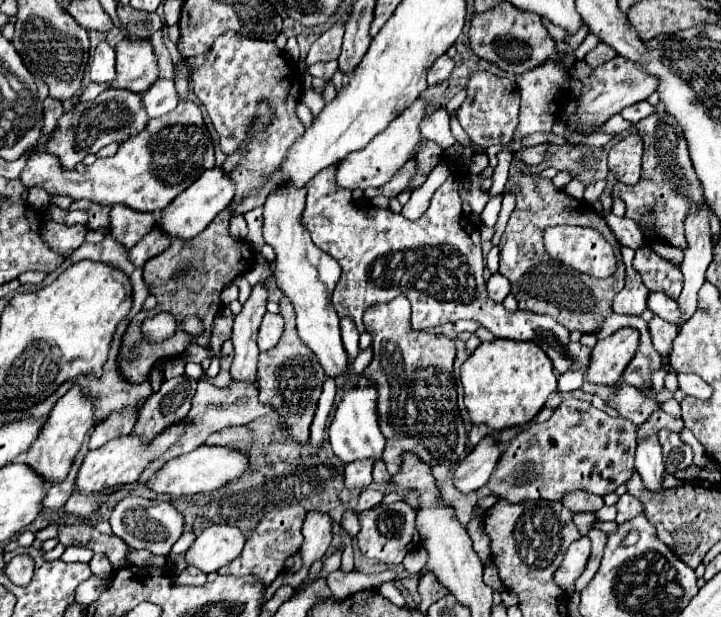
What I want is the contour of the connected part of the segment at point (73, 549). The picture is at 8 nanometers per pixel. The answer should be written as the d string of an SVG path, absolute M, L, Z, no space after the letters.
M68 546L66 552L62 554L64 562L90 562L94 556L94 552L90 548L84 546Z

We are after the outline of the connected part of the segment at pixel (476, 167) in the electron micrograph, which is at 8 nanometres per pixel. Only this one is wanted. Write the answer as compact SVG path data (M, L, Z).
M475 153L472 156L471 164L469 167L470 174L478 174L488 166L488 157L485 153Z

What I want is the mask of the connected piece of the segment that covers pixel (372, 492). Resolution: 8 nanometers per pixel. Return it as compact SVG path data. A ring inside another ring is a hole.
M366 488L366 490L362 490L360 500L358 500L358 504L356 504L356 514L360 514L360 512L366 510L366 508L372 508L372 506L380 504L382 496L384 496L384 492L380 492L380 490L376 490L376 488Z

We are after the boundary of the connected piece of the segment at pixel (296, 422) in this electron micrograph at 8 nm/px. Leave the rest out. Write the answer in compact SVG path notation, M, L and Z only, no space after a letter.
M288 298L280 300L280 314L286 320L282 340L278 342L278 346L274 350L262 352L260 360L258 360L260 402L272 404L276 408L276 412L288 424L292 438L296 438L298 442L308 442L310 440L308 428L312 424L316 404L322 394L324 372L316 360L316 356L312 354L312 350L296 334L296 314L294 314L294 307Z

